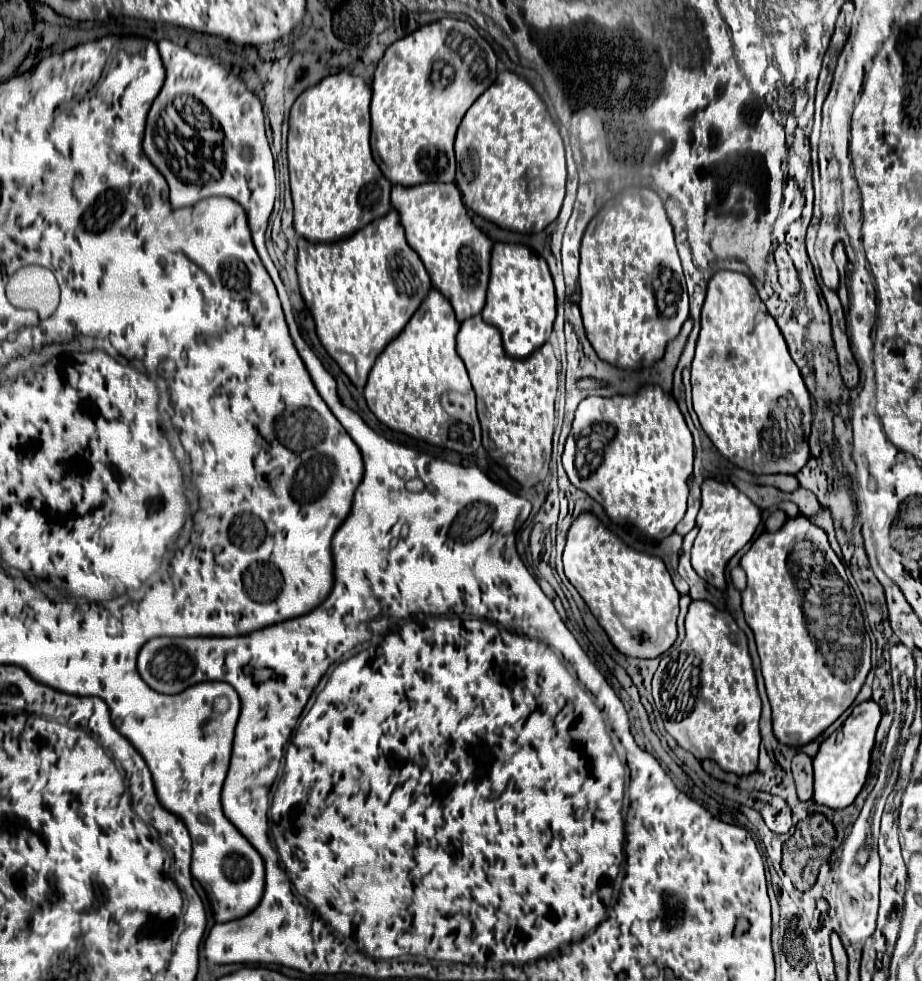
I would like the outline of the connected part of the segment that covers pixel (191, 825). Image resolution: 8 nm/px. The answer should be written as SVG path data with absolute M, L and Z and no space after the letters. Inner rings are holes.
M141 678L137 680L137 688L135 688L137 692L135 694L139 694L139 698L145 694L145 698L157 698L157 702L137 702L135 700L135 704L139 704L139 708L137 710L131 710L131 714L129 714L129 710L127 712L119 712L119 714L115 714L113 712L113 716L111 716L111 722L115 724L115 728L123 734L123 736L127 736L129 740L131 740L131 744L143 754L143 758L145 758L145 762L149 764L149 770L151 770L151 774L153 774L153 782L155 782L155 790L157 790L157 798L159 798L159 802L169 810L169 812L173 812L175 816L179 816L185 824L187 824L187 828L189 828L189 834L191 834L191 840L193 840L193 860L191 860L191 874L201 882L201 886L205 888L205 890L209 890L215 898L217 898L217 904L219 904L219 908L217 908L217 912L215 912L215 920L217 922L229 922L229 920L235 920L235 918L241 918L241 916L245 916L245 914L249 914L257 904L259 904L259 900L261 900L261 896L263 896L263 886L265 886L265 868L263 868L263 858L261 858L261 854L249 844L249 840L225 818L225 814L223 814L223 810L221 810L221 802L219 802L219 796L221 796L221 786L223 786L223 780L225 780L225 776L227 776L227 770L229 770L229 764L231 759L231 744L233 744L234 732L235 732L235 724L237 724L241 703L239 696L234 688L231 688L229 684L225 684L225 682L203 682L203 684L199 684L199 686L189 686L189 688L185 688L183 692L179 692L179 694L161 694L161 692L155 692L155 690L151 690ZM221 696L225 696L225 698L230 699L230 706L227 708L227 712L223 712L223 714L219 714L219 712L215 712L213 710L213 702L216 698L221 698Z

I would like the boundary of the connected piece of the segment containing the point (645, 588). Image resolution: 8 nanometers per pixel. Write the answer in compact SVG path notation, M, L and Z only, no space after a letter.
M585 512L567 534L563 566L567 578L619 652L635 658L657 658L673 646L677 638L679 592L661 558L629 548L593 514Z

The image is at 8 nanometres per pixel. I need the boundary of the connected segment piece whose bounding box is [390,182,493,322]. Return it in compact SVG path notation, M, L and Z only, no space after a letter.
M429 182L411 188L393 186L390 199L401 216L409 246L419 254L431 276L433 288L451 302L459 322L477 316L485 306L493 242L467 216L459 188L453 182Z

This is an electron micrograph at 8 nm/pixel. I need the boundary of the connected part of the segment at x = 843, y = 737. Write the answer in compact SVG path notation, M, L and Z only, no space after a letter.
M873 700L863 702L853 708L851 716L843 722L841 728L837 728L819 748L817 756L813 758L813 768L815 768L815 794L813 800L817 804L825 804L833 810L845 808L853 804L857 794L861 792L867 772L869 772L869 762L871 762L871 752L875 746L875 732L881 722L881 708Z

